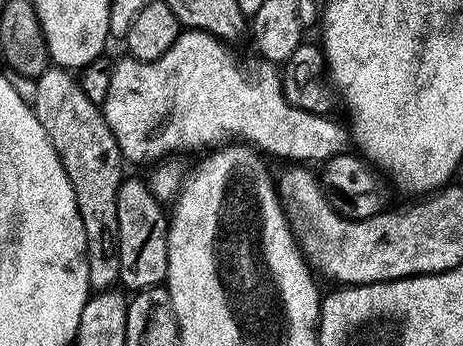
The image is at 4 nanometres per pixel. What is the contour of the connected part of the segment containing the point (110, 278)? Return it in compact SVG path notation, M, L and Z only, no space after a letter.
M50 65L46 72L41 77L34 79L33 86L35 86L35 102L33 98L33 109L37 120L41 120L41 128L45 128L45 136L49 136L49 140L53 144L53 148L57 152L57 156L61 160L61 164L65 168L65 172L69 176L69 184L73 184L73 196L77 200L77 208L81 216L81 224L85 228L85 236L87 237L87 263L89 264L89 280L91 281L91 290L98 292L101 290L112 289L119 282L119 237L117 236L117 192L119 186L125 177L125 159L123 153L119 150L117 140L113 136L113 132L109 128L109 124L105 124L105 116L101 106L89 100L88 96L82 90L80 79L76 77L70 69L63 69L62 66Z

